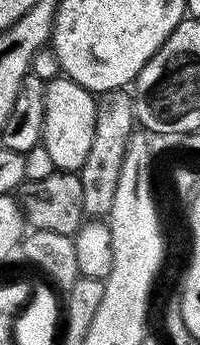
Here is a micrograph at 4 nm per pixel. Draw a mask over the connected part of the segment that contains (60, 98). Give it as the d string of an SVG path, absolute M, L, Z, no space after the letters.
M62 74L46 83L41 143L47 146L47 154L51 154L51 162L55 162L58 170L80 173L83 162L87 162L91 137L95 134L96 109L94 93L88 92L68 76Z

